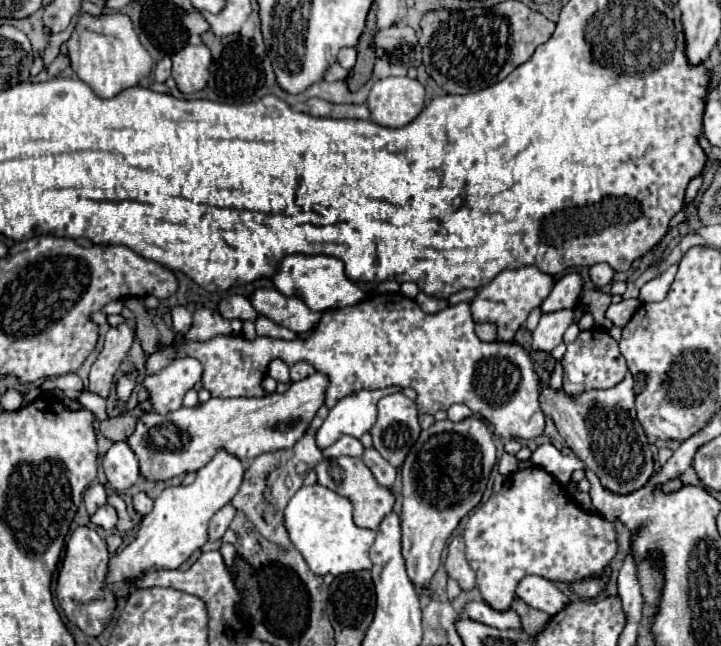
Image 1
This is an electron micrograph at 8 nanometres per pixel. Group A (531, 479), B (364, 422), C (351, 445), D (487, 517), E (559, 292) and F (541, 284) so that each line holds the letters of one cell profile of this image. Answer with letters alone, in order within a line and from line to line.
A D
B
C
E
F

